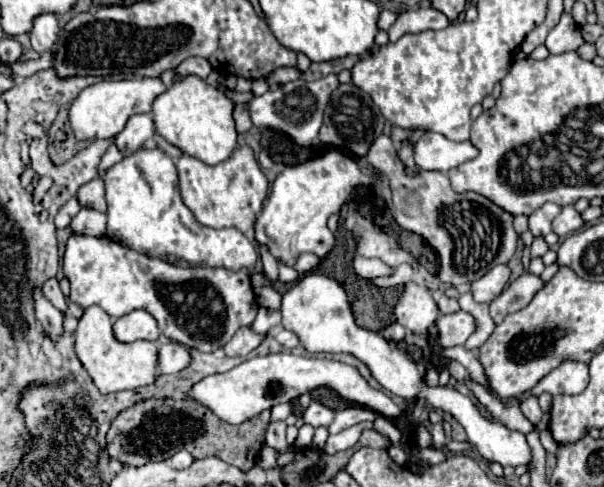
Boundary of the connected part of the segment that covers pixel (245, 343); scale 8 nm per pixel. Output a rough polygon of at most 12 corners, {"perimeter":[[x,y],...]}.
{"perimeter":[[240,328],[224,346],[228,356],[246,356],[264,336]]}

